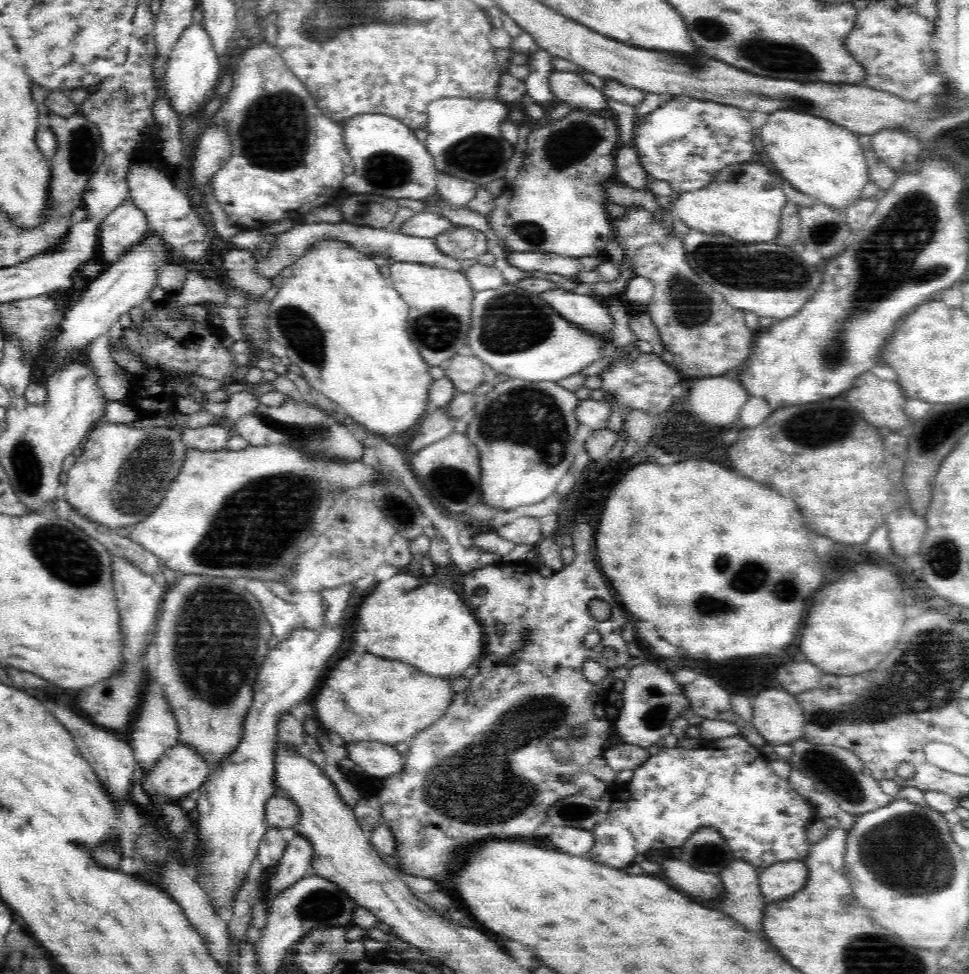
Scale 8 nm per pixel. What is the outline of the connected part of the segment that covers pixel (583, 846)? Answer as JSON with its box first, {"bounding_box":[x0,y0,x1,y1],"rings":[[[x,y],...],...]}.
{"bounding_box":[550,826,594,856],"rings":[[[554,826],[550,834],[550,846],[575,856],[588,856],[594,847],[594,832],[573,826]]]}

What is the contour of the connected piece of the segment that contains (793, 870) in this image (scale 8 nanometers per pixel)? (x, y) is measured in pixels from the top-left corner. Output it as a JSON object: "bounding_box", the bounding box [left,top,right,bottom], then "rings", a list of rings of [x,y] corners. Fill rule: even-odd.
{"bounding_box":[760,860,809,903],"rings":[[[801,860],[778,862],[760,869],[760,892],[768,903],[790,898],[807,884],[809,871]]]}

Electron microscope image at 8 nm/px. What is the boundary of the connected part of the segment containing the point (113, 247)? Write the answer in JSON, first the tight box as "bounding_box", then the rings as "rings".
{"bounding_box":[99,198,150,264],"rings":[[[130,198],[112,210],[101,227],[99,251],[108,264],[115,263],[125,254],[128,246],[132,247],[150,232],[144,211],[138,209]]]}

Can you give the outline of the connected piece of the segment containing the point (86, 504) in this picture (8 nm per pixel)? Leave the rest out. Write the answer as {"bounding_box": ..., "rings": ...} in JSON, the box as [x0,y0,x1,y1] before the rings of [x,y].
{"bounding_box":[61,422,186,531],"rings":[[[102,422],[84,442],[80,460],[67,472],[61,496],[80,516],[115,531],[142,522],[161,504],[186,458],[182,433],[154,426],[134,430],[128,424]]]}

